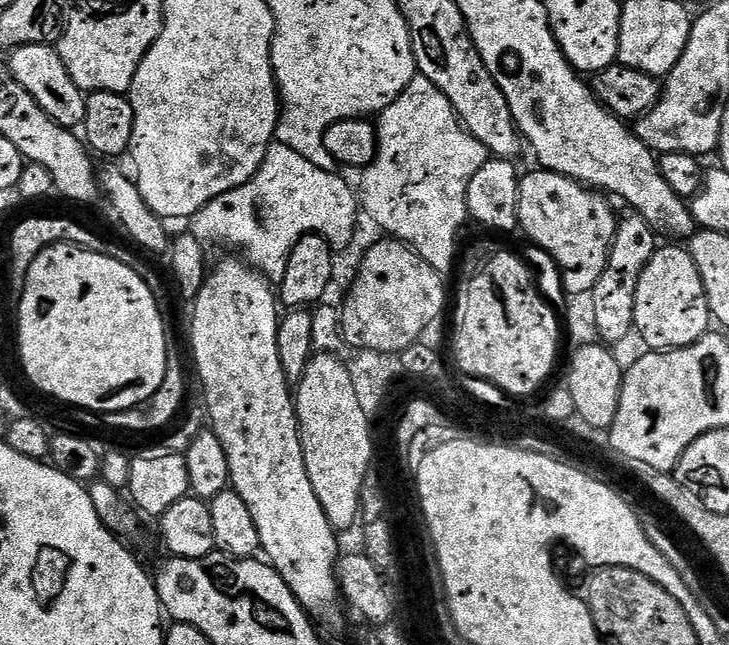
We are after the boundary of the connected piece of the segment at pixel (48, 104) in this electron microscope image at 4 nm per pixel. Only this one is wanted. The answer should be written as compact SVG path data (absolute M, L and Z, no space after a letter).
M31 44L13 48L9 56L12 57L7 57L6 63L12 70L12 76L31 94L34 102L38 102L38 106L46 110L46 114L54 123L73 130L83 125L88 96L74 82L74 78L70 76L70 70L66 68L59 51L53 45Z

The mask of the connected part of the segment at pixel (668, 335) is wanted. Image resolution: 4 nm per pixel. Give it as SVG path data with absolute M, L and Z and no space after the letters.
M672 246L676 248L657 247L656 253L650 258L650 262L646 266L646 270L642 270L642 278L638 282L638 294L634 298L634 318L636 319L635 331L640 332L642 339L648 343L647 347L652 350L671 350L674 348L689 348L689 346L704 337L705 332L710 328L710 313L708 311L708 299L706 298L706 290L702 286L702 278L698 274L698 266L694 262L691 251L684 246Z

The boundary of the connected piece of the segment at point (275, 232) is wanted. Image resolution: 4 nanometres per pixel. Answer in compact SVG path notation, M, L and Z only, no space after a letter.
M273 142L255 176L198 210L191 217L190 232L205 246L221 244L224 248L237 248L244 252L243 259L247 263L264 273L269 280L279 282L284 279L288 269L289 254L295 250L303 236L323 236L333 246L350 243L356 236L356 208L358 212L357 193L353 185L351 188L340 174L318 170L318 166L314 166L314 162L306 162L298 150L290 150L290 146Z

